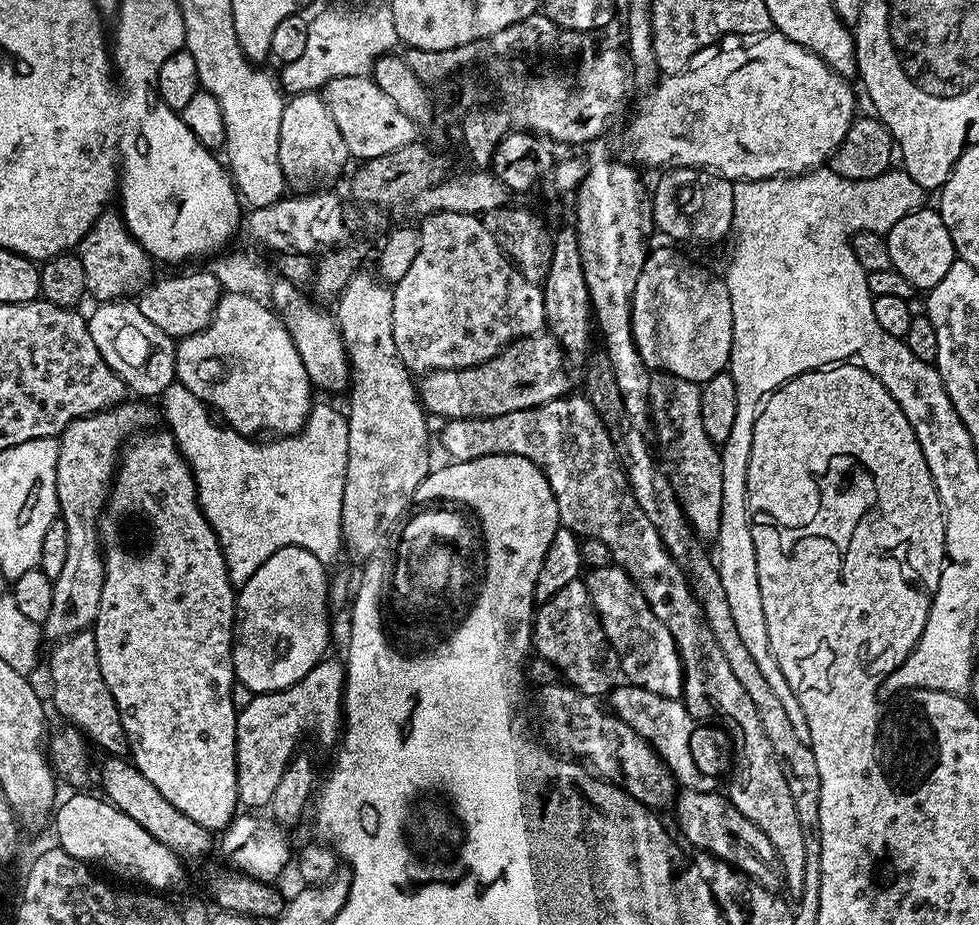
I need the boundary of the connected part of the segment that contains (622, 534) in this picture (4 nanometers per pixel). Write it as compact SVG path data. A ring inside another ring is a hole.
M569 394L537 408L514 410L510 414L498 414L490 418L449 420L443 426L444 433L438 436L438 440L450 452L453 461L477 460L483 456L503 454L525 456L527 460L537 464L548 480L550 490L556 499L560 524L581 538L589 536L592 540L600 539L612 555L611 563L621 568L636 583L650 610L658 614L658 618L670 630L678 646L680 661L684 667L682 699L688 707L689 714L698 722L711 722L723 728L736 751L734 771L727 781L728 799L738 810L742 810L742 814L746 814L746 818L750 818L750 822L754 822L754 826L758 826L758 830L762 830L762 834L766 834L766 838L770 838L782 862L784 888L792 891L793 897L799 898L802 886L806 882L806 838L802 838L802 822L798 822L798 814L794 810L794 797L790 794L790 786L786 786L780 759L774 754L774 746L770 746L770 738L766 738L766 730L762 730L762 721L758 719L758 710L754 710L754 702L750 702L750 694L746 694L742 682L734 678L722 649L718 647L718 642L714 642L714 634L710 634L710 626L704 620L702 610L682 570L678 570L678 562L670 558L662 538L658 538L658 530L654 530L650 518L642 514L630 490L620 460L616 457L614 442L610 442L610 434L606 434L606 426L602 426L602 418L598 418L594 406L590 406L590 402L583 395Z

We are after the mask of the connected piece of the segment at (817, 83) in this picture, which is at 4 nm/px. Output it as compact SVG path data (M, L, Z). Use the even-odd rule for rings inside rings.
M769 30L755 38L749 39L741 48L728 48L725 52L713 51L709 60L701 59L695 66L689 67L675 76L664 76L651 89L648 101L640 108L640 113L632 120L632 125L624 132L620 140L619 159L631 162L633 165L649 164L655 170L665 166L674 168L707 168L709 172L716 172L727 180L765 180L771 176L794 176L802 172L811 172L812 169L821 167L835 152L836 148L846 138L846 130L850 130L852 121L857 115L856 96L847 79L839 76L835 70L828 67L822 58L818 58L808 48L798 46L798 42L790 42L781 32Z

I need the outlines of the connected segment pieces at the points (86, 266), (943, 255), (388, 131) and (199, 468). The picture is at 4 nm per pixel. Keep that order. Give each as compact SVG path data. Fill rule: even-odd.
M105 210L100 213L99 218L96 219L96 225L80 240L78 255L82 262L82 270L86 270L87 295L89 297L93 296L93 301L103 302L105 300L132 298L143 292L149 284L153 283L154 275L152 276L152 267L154 267L154 261L149 256L148 251L125 228L124 217L119 211L111 212L111 210Z
M925 206L906 214L886 233L886 239L892 267L898 274L902 274L902 278L911 282L916 290L938 286L938 282L946 278L950 266L958 259L950 230L946 230L946 222L942 222L935 207Z
M370 76L336 77L327 82L320 93L346 141L349 157L358 158L360 162L373 160L415 143L418 126L398 109L397 103L391 101Z
M174 382L168 387L158 398L158 404L164 407L164 416L162 412L162 420L165 420L167 431L176 437L176 442L180 446L180 453L184 455L184 461L192 467L192 476L196 479L196 497L200 500L200 509L204 512L204 517L210 522L210 526L214 530L214 534L220 543L220 549L224 552L226 558L226 566L228 567L228 577L232 580L233 585L239 586L244 584L254 574L254 570L258 570L258 566L262 566L262 562L266 562L266 558L270 558L270 554L274 554L278 550L282 550L286 546L298 546L310 550L310 554L314 554L314 558L318 558L324 565L331 565L331 560L339 554L340 548L342 552L342 498L344 497L344 479L346 478L346 458L348 457L348 417L343 411L340 412L336 408L331 408L328 404L313 403L312 410L308 414L308 421L299 432L295 432L293 436L281 436L279 438L269 439L269 444L256 444L255 439L243 436L242 433L236 432L233 428L225 425L214 425L207 417L208 408L194 394L190 394L190 390L186 390L186 386L182 386L179 382Z

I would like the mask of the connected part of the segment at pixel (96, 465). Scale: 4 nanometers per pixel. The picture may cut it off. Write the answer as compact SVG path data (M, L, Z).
M121 402L105 412L83 416L60 433L60 453L56 467L56 502L59 515L66 522L66 534L70 538L70 551L62 574L52 581L54 603L50 614L42 626L45 641L59 642L76 632L91 629L96 623L98 606L102 602L102 582L104 581L104 557L98 539L98 521L112 491L112 481L116 474L122 449L141 430L148 430L158 420L152 413L151 403Z

